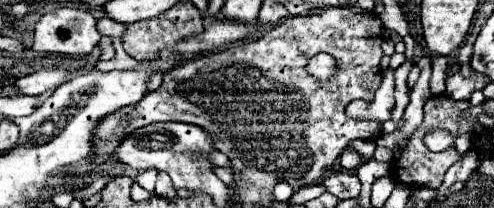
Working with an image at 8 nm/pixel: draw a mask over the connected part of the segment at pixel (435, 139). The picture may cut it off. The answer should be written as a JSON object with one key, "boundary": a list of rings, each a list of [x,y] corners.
{"boundary":[[[430,129],[424,135],[424,143],[432,152],[443,151],[454,144],[454,135],[442,129]]]}

